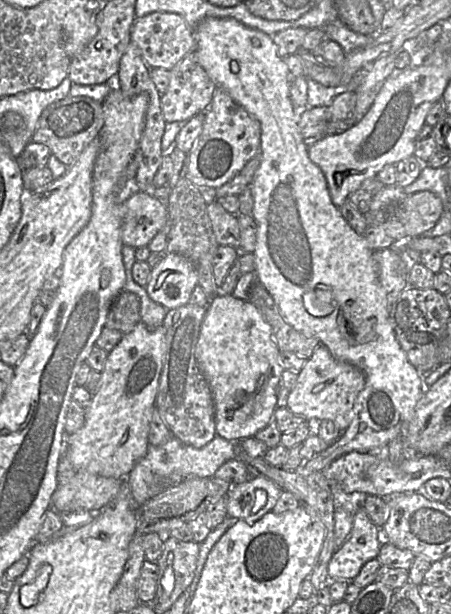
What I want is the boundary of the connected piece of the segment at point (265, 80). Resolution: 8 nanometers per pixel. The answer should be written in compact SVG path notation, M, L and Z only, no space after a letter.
M206 18L198 24L194 32L196 39L195 52L199 63L217 87L221 87L226 90L236 103L241 105L249 114L259 121L261 126L261 161L249 186L249 190L254 200L252 216L257 225L256 246L253 252L255 256L255 273L257 275L257 279L274 299L274 302L279 308L279 311L286 323L291 325L295 330L304 334L306 337L318 339L320 345L326 346L334 359L358 367L365 375L365 386L354 402L353 418L350 426L342 432L340 437L326 450L317 454L310 460L305 460L301 466L294 470L302 476L307 476L318 471L323 471L333 461L352 451L361 453L374 452L375 450L380 450L380 448L388 446L390 441L397 436L407 437L407 427L414 417L415 407L427 390L424 389L424 382L417 369L409 362L406 354L396 339L395 331L390 319L390 306L387 302L386 292L379 280L379 268L374 259L374 251L369 247L367 240L363 236L357 234L349 226L339 211L339 208L333 204L324 173L309 158L308 142L306 142L302 136L298 126L298 114L300 112L296 112L290 97L290 82L288 80L287 65L284 62L284 58L279 55L278 48L273 42L272 36L260 30L247 27L233 18Z

